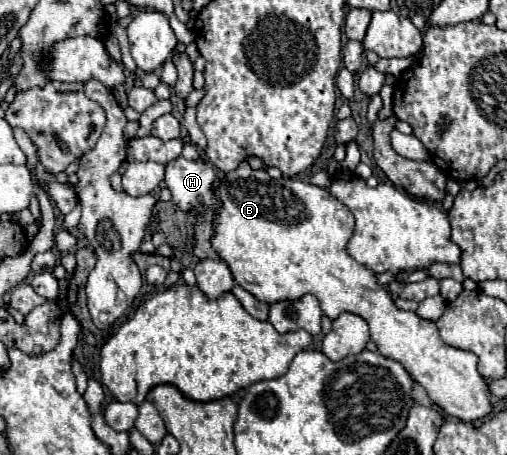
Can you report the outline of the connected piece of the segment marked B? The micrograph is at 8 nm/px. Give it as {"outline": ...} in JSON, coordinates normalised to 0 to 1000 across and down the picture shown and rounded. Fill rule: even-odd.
{"outline":[[[477,360],[469,374],[438,391],[434,440],[438,462],[422,484],[426,510],[418,523],[418,545],[450,580],[462,615],[481,637],[489,637],[497,651],[505,651],[513,664],[529,673],[536,664],[584,659],[600,646],[615,646],[627,655],[635,686],[651,703],[663,703],[675,686],[706,690],[726,708],[730,743],[746,760],[746,774],[761,787],[789,796],[805,813],[805,822],[828,848],[836,848],[848,879],[864,888],[884,914],[907,919],[911,927],[935,927],[966,910],[966,862],[955,831],[939,813],[943,782],[876,756],[864,738],[864,721],[856,708],[824,699],[821,686],[797,686],[781,677],[769,642],[742,620],[742,602],[734,602],[734,593],[686,563],[682,541],[698,514],[698,479],[694,466],[643,413],[596,400],[592,391],[536,396],[529,378],[497,374],[489,360]]]}

